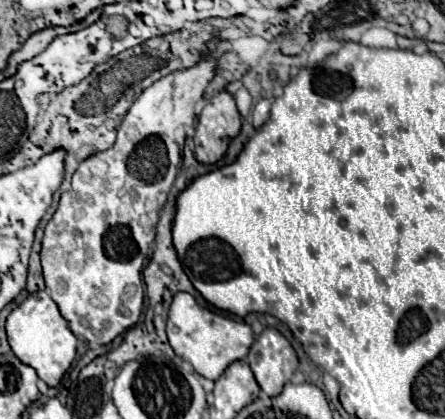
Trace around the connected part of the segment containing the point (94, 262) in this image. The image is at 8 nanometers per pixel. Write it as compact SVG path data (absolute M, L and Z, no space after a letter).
M212 37L206 41L206 47L210 51L208 57L202 57L194 67L172 71L142 91L118 127L116 143L80 163L70 191L62 193L58 209L44 229L40 257L46 291L60 307L60 313L70 323L74 335L86 337L90 345L114 341L140 319L144 303L142 267L156 235L158 213L166 203L168 191L182 165L182 147L186 139L184 127L192 125L196 119L196 103L216 75L218 57L232 51L232 43L222 37Z

